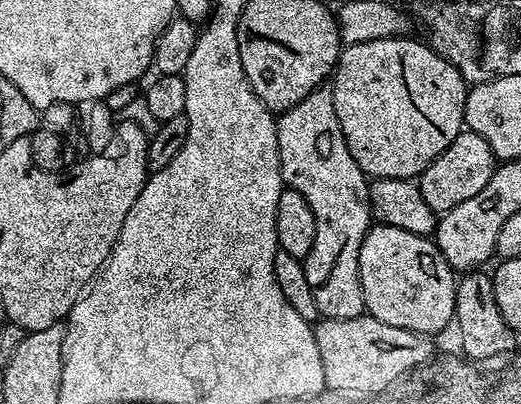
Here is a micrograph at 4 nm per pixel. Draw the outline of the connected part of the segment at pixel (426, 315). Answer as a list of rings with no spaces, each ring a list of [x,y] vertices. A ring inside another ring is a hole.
[[[374,224],[359,247],[359,279],[368,316],[391,323],[391,327],[434,335],[448,325],[450,328],[454,320],[458,278],[429,237]]]

